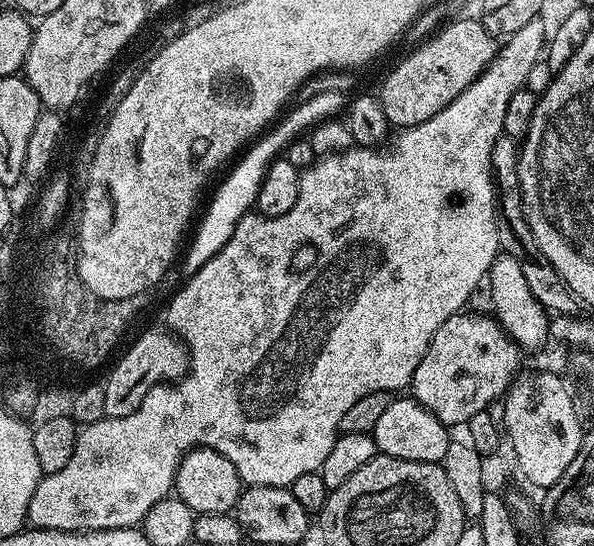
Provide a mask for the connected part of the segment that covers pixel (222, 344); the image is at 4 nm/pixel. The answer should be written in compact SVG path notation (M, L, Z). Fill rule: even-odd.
M542 17L529 20L529 24L525 24L525 28L518 30L516 34L510 35L506 39L507 42L498 47L495 59L493 59L487 67L483 69L483 73L477 76L477 80L473 80L473 84L469 84L469 88L465 88L465 92L461 92L461 96L457 96L457 100L453 100L445 108L441 108L441 112L437 112L437 116L433 116L429 120L425 120L425 124L417 124L416 126L408 126L400 129L399 134L390 139L389 144L382 148L368 148L365 146L355 146L350 150L340 150L337 154L329 154L320 157L318 160L311 163L306 170L300 173L301 180L301 196L297 200L297 204L293 204L293 208L289 208L289 212L285 212L285 216L277 216L276 218L266 218L263 214L258 212L248 212L244 218L233 228L233 236L229 236L229 240L221 248L221 252L214 254L207 263L196 274L190 275L186 279L187 283L176 292L171 298L171 303L167 306L167 322L165 322L166 329L170 330L180 342L187 348L187 353L191 356L191 364L185 377L180 378L174 384L156 384L149 392L149 396L145 396L145 400L141 400L141 404L129 416L121 416L120 418L105 418L100 422L94 422L88 426L82 427L79 430L79 439L75 445L73 452L73 460L69 460L69 464L65 464L65 468L61 468L61 472L53 472L52 474L44 474L39 479L37 488L33 492L33 496L29 500L29 508L27 509L27 522L34 528L49 528L53 530L108 530L109 528L125 528L126 526L138 527L142 523L143 518L149 512L149 508L153 508L153 504L157 504L160 498L168 497L172 493L175 485L175 473L179 468L179 462L191 450L197 446L204 446L213 452L221 452L221 456L225 456L225 460L229 460L229 464L233 464L233 468L237 468L239 479L247 486L285 486L290 488L293 482L306 473L313 473L322 471L325 464L325 456L329 456L329 448L333 448L335 439L339 437L339 425L341 424L341 416L345 416L347 409L353 404L357 404L357 400L361 400L361 396L369 396L369 392L381 392L386 390L388 392L399 392L402 388L410 387L411 377L413 372L417 372L417 364L421 364L421 356L425 356L425 348L429 348L429 344L433 340L433 332L437 332L437 328L441 328L441 324L445 324L445 320L449 320L449 316L460 313L464 309L463 306L471 298L471 293L478 288L479 285L484 285L485 279L488 277L489 271L496 258L499 257L501 251L499 249L499 216L497 213L497 191L495 189L495 180L491 172L491 157L493 156L493 144L503 135L503 125L505 119L505 108L509 105L509 100L512 99L513 94L518 90L524 89L526 84L526 76L532 67L537 64L544 57L545 47L549 41L548 27L543 27L544 19Z

